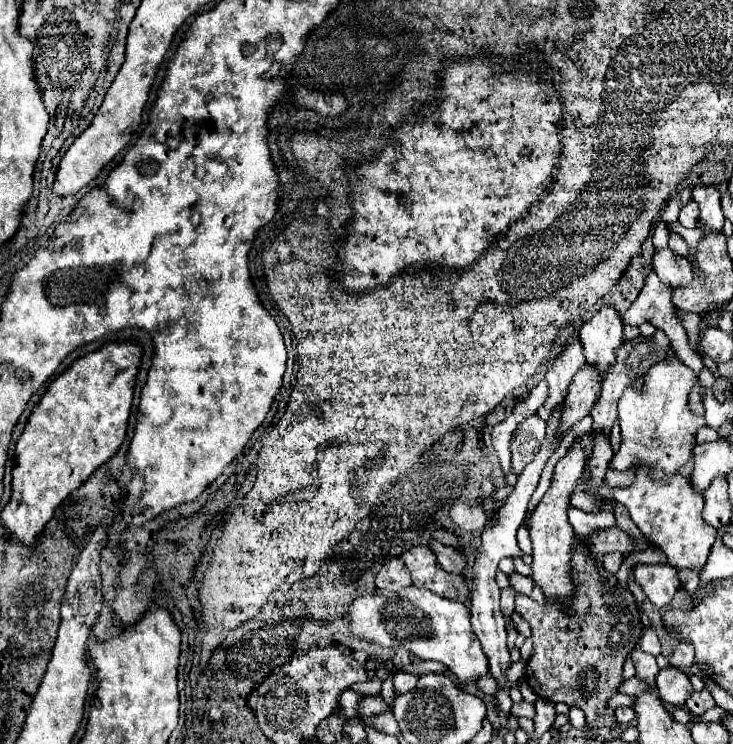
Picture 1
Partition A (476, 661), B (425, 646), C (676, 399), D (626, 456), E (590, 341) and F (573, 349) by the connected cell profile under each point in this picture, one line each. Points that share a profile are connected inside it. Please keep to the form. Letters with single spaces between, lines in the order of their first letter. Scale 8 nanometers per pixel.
A B
C D
E
F

